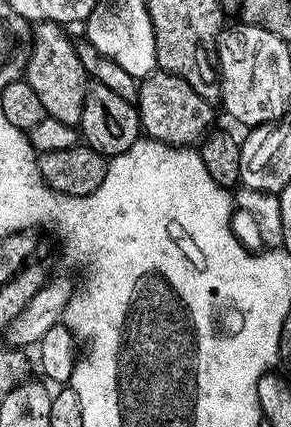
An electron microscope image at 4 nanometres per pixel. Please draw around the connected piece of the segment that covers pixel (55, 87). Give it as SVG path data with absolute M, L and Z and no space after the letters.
M57 21L35 22L26 79L30 87L34 87L47 116L58 119L58 123L76 127L82 119L82 107L90 78L82 67L82 59L76 53L74 41L71 41L64 33L67 33L65 26Z

